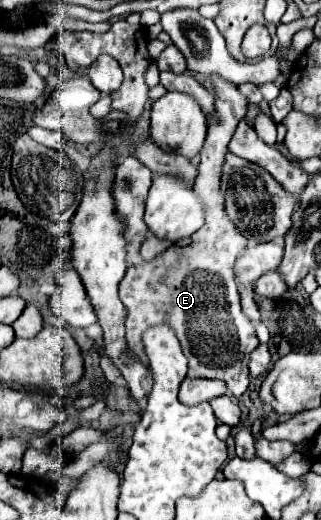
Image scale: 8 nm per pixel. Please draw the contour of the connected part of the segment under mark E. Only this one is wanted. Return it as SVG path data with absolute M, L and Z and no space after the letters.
M211 77L213 85L215 85L215 107L217 113L215 117L209 117L209 131L207 131L207 139L205 145L201 149L201 165L199 165L199 175L195 181L195 193L199 193L199 199L205 205L205 225L193 233L191 237L173 243L169 249L165 249L163 253L159 253L153 261L143 261L137 263L133 267L127 269L123 281L119 283L119 297L123 301L123 305L129 311L127 317L127 351L147 363L147 357L143 353L143 341L141 335L147 331L147 327L153 325L169 325L175 329L177 339L181 343L181 349L185 353L185 357L189 359L189 371L187 377L205 377L205 379L221 379L227 383L227 389L231 395L241 397L247 387L249 387L249 353L259 345L259 339L255 335L255 325L251 323L251 319L241 311L241 303L239 303L239 293L237 293L237 285L233 279L233 265L235 259L243 253L243 249L247 247L247 239L235 229L235 225L227 219L225 215L225 195L221 191L221 167L225 163L225 153L227 153L227 145L229 139L237 127L237 123L245 117L247 113L247 99L237 91L237 87L229 81L223 81L219 77Z

